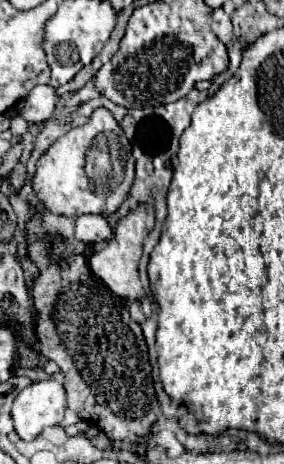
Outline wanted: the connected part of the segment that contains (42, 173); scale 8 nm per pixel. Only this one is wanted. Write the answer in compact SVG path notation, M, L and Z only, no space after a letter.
M97 108L89 122L85 126L77 126L71 128L65 136L57 138L47 152L37 160L37 170L33 174L33 192L35 196L45 204L45 208L53 214L65 214L69 218L77 218L83 214L101 214L101 216L109 216L111 212L115 212L121 202L125 200L125 196L131 190L131 182L133 180L123 180L111 194L97 194L91 190L89 186L89 178L85 174L85 152L91 146L93 138L103 132L103 128L119 128L117 120L111 116L111 112L107 108Z

